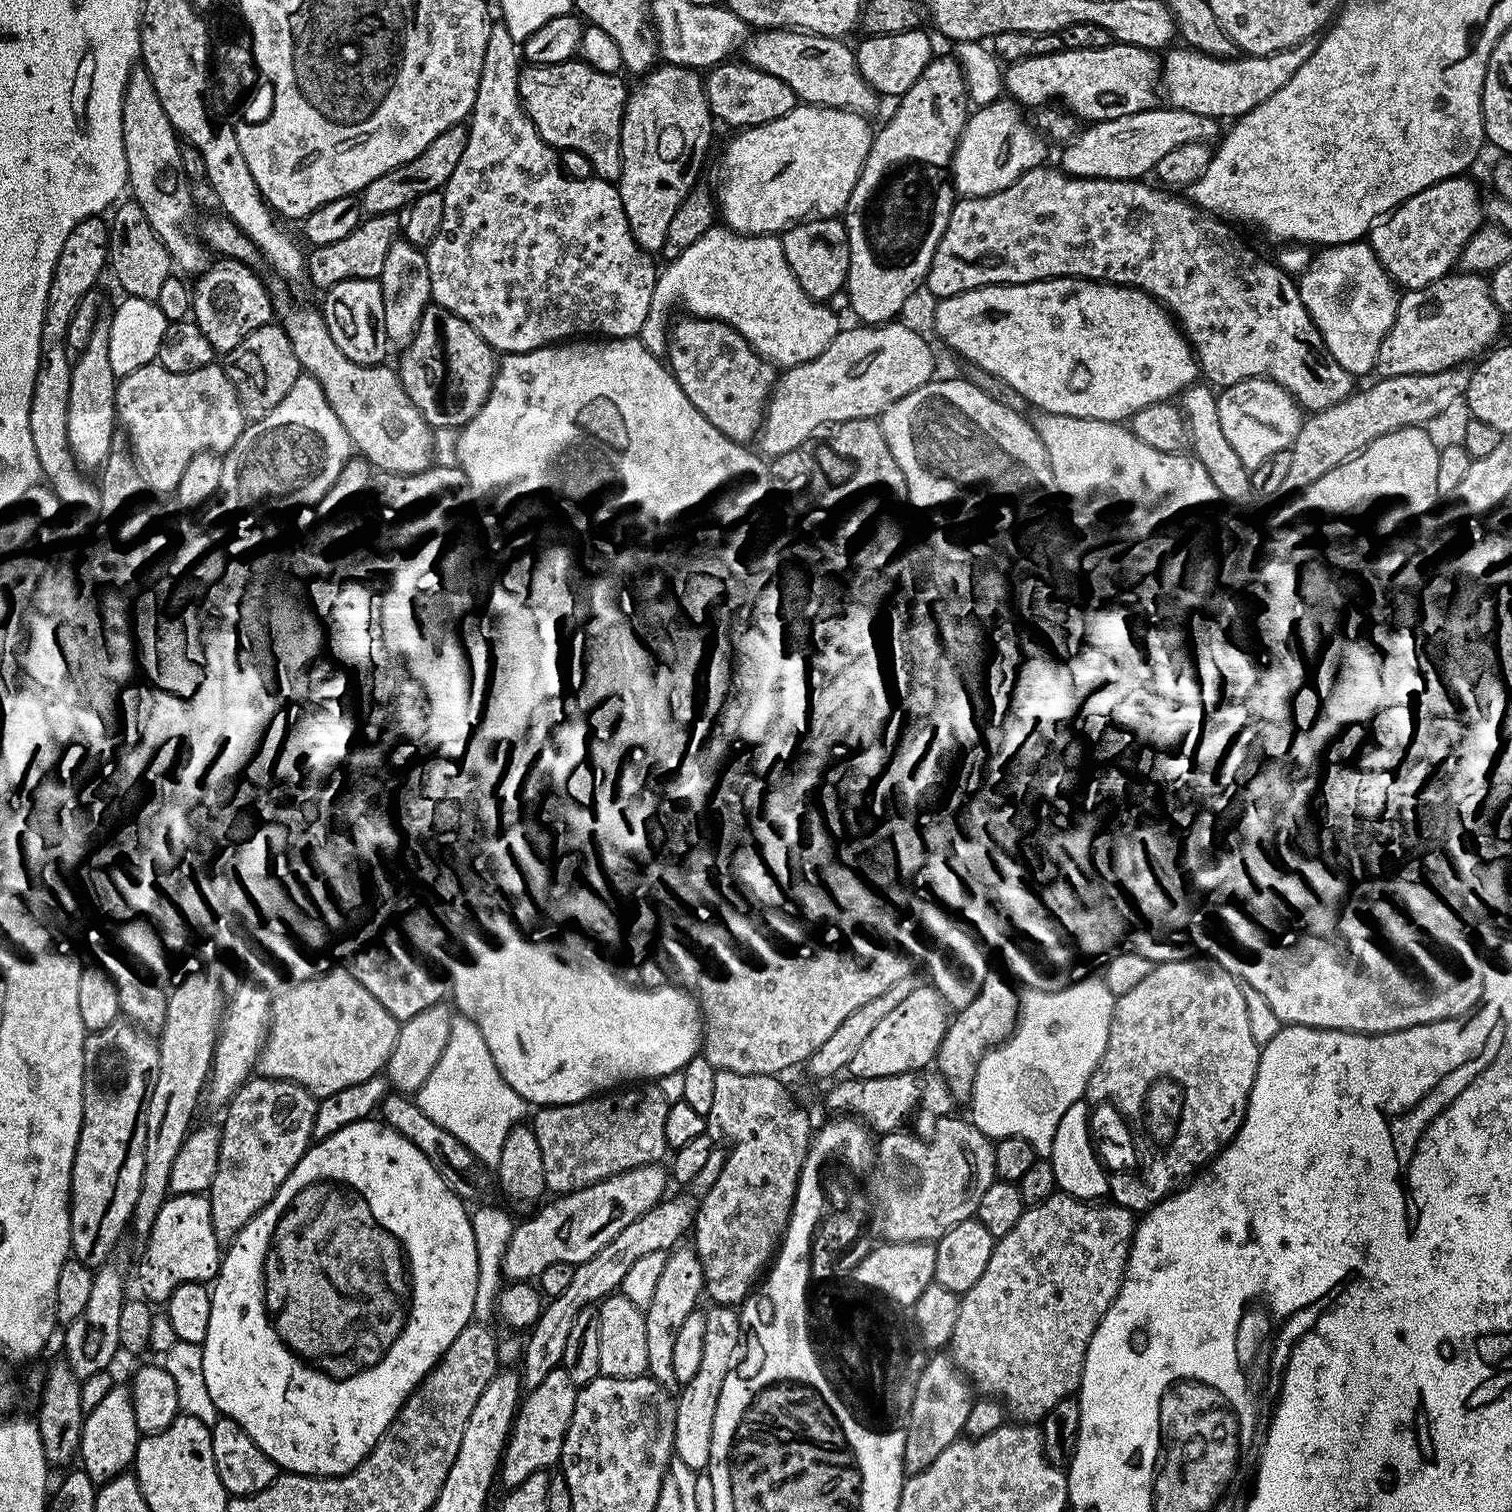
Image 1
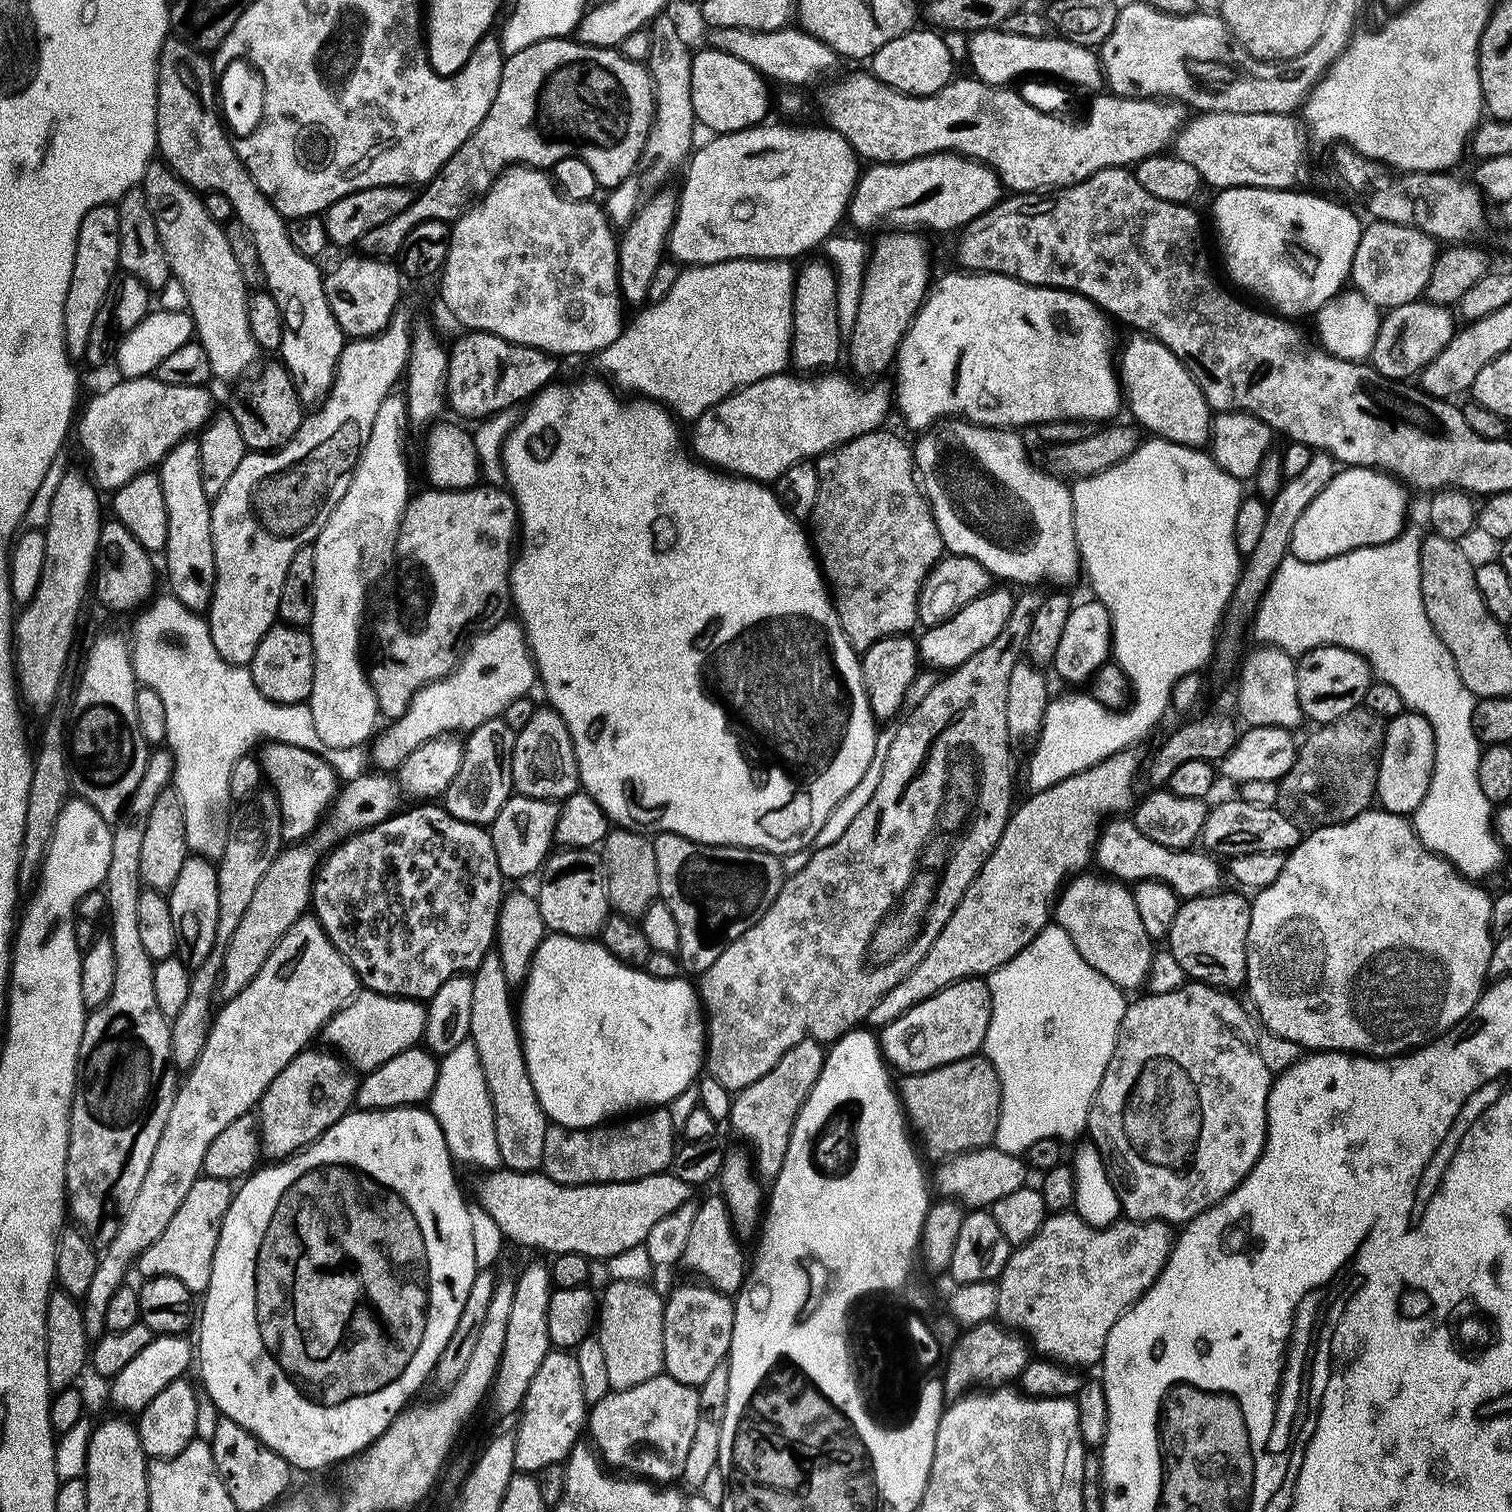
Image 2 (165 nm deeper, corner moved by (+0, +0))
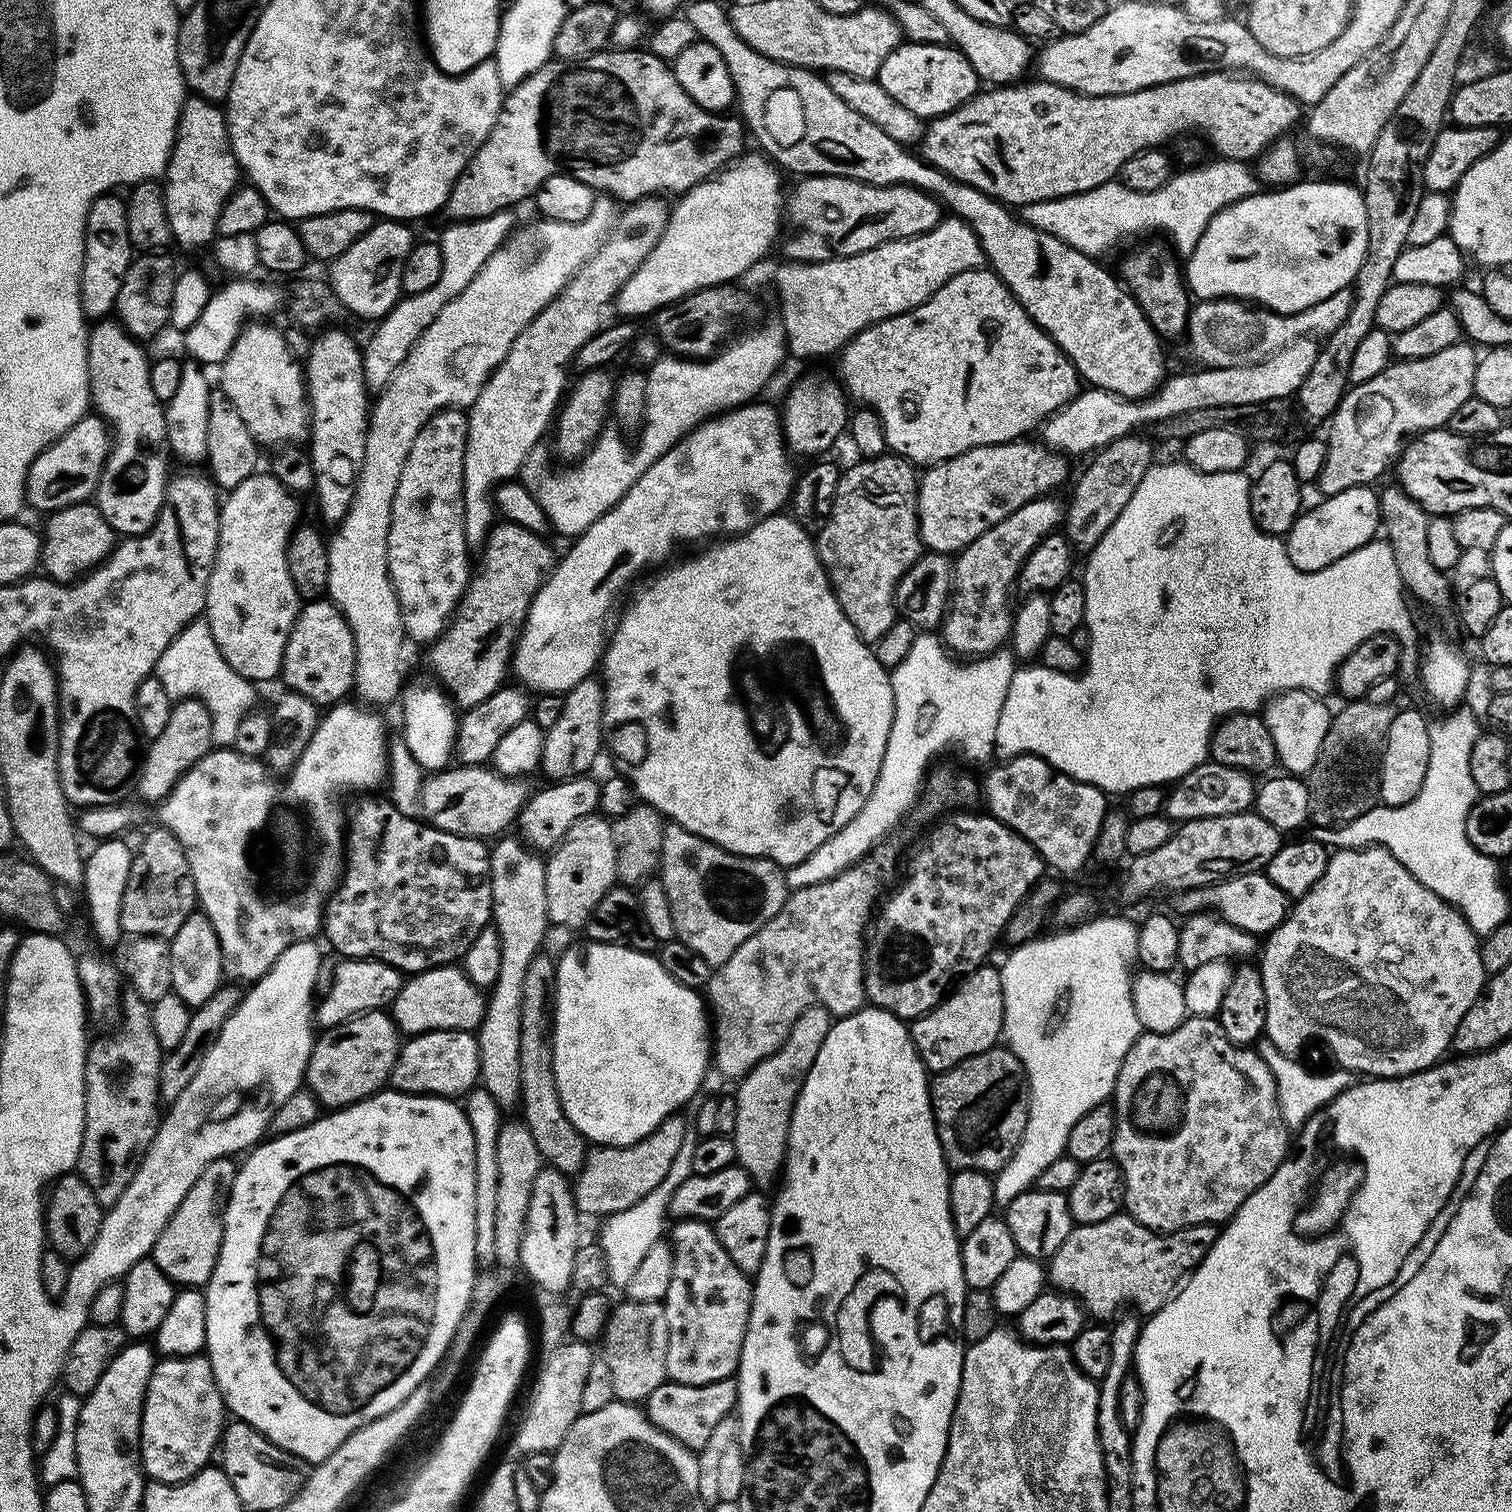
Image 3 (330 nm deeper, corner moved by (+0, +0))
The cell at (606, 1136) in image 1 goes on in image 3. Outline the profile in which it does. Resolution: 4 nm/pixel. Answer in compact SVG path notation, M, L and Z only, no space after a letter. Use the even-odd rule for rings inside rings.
M683 1115L667 1116L646 1138L630 1146L592 1146L584 1153L584 1164L571 1181L572 1201L576 1203L577 1213L607 1218L616 1212L624 1212L630 1206L642 1202L666 1174L682 1146L682 1137L690 1131L684 1124ZM585 1212L585 1213L584 1213Z

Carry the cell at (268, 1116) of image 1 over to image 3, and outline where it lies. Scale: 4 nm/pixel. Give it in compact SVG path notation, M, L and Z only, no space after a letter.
M363 1019L351 1020L334 1026L329 1032L321 1032L315 1037L312 1045L312 1057L304 1071L303 1083L306 1085L307 1091L312 1093L312 1097L320 1103L321 1109L349 1108L367 1096L375 1096L389 1083L392 1067L400 1053L401 1033L395 1032L393 1027L381 1022L364 1023Z

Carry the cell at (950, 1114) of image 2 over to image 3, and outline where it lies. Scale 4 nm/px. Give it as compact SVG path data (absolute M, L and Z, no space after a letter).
M997 1046L966 1058L950 1070L935 1073L931 1077L928 1093L932 1099L936 1133L949 1169L969 1168L995 1174L1002 1166L1006 1166L1026 1130L1028 1117L1028 1075L1024 1073L1022 1062L1013 1054L1011 1048Z

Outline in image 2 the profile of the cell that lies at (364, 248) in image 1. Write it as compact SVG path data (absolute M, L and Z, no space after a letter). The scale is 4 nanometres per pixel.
M575 38L534 42L534 46L526 46L526 50L518 50L505 59L498 94L494 94L494 102L490 102L490 110L486 110L486 118L482 118L478 130L474 130L474 134L454 150L442 170L413 195L410 206L406 206L402 214L394 214L390 222L370 230L358 241L359 251L365 256L399 257L402 242L406 242L406 234L410 234L414 226L435 220L455 222L473 201L490 190L505 168L514 164L551 170L562 158L582 158L582 162L594 170L594 178L601 189L614 189L634 170L654 117L656 91L652 76L641 61L626 58L616 48L595 48Z

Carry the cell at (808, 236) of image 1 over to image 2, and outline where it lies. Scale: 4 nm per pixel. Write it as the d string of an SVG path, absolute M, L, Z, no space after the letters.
M819 259L798 268L796 282L792 286L790 364L800 374L820 374L842 360L842 329L836 301L836 276L827 259Z

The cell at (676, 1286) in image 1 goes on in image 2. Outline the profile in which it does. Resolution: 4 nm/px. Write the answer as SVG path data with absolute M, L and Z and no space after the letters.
M723 1195L708 1196L704 1201L696 1204L694 1222L690 1229L682 1259L683 1267L697 1272L703 1283L717 1288L719 1292L729 1294L739 1293L744 1285L746 1275L746 1260L744 1264L744 1248L741 1237L736 1231L730 1218L730 1210L726 1206Z

